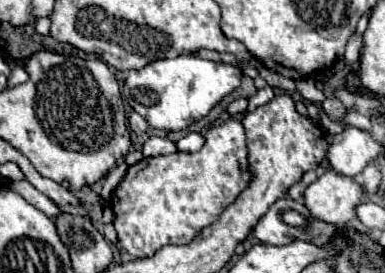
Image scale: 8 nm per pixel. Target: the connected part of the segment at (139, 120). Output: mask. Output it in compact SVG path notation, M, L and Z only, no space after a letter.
M130 112L130 114L128 114L128 124L130 124L132 132L136 132L136 134L144 134L146 128L148 128L146 120L144 120L138 112Z

